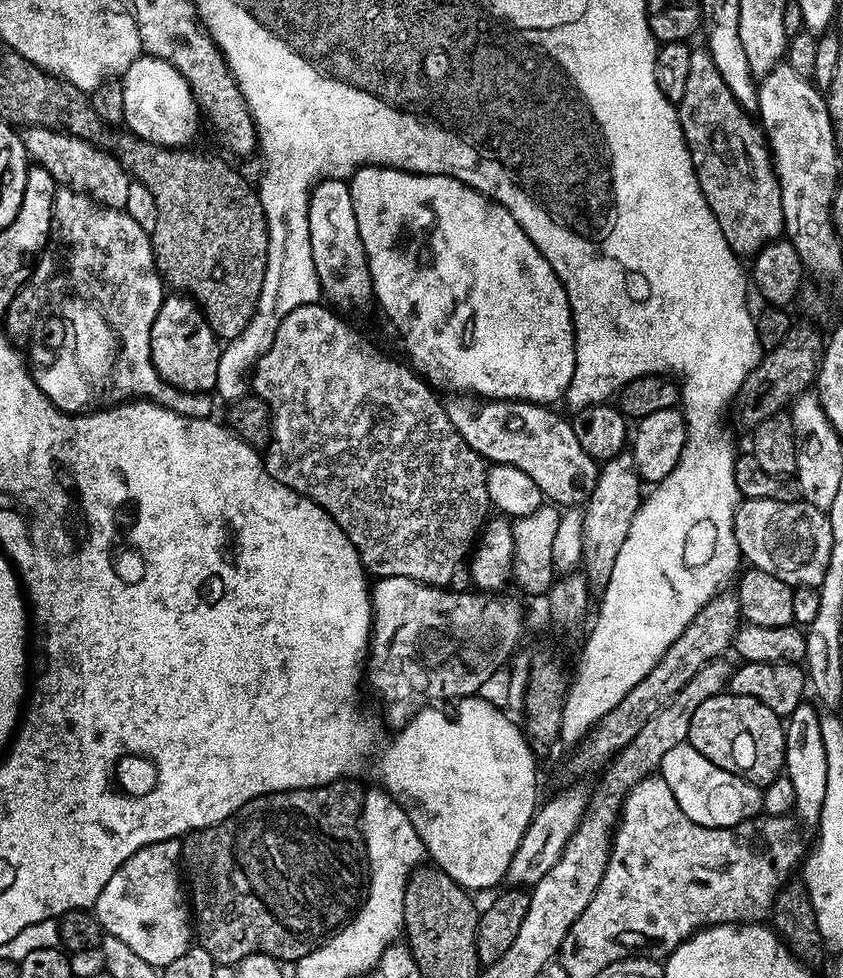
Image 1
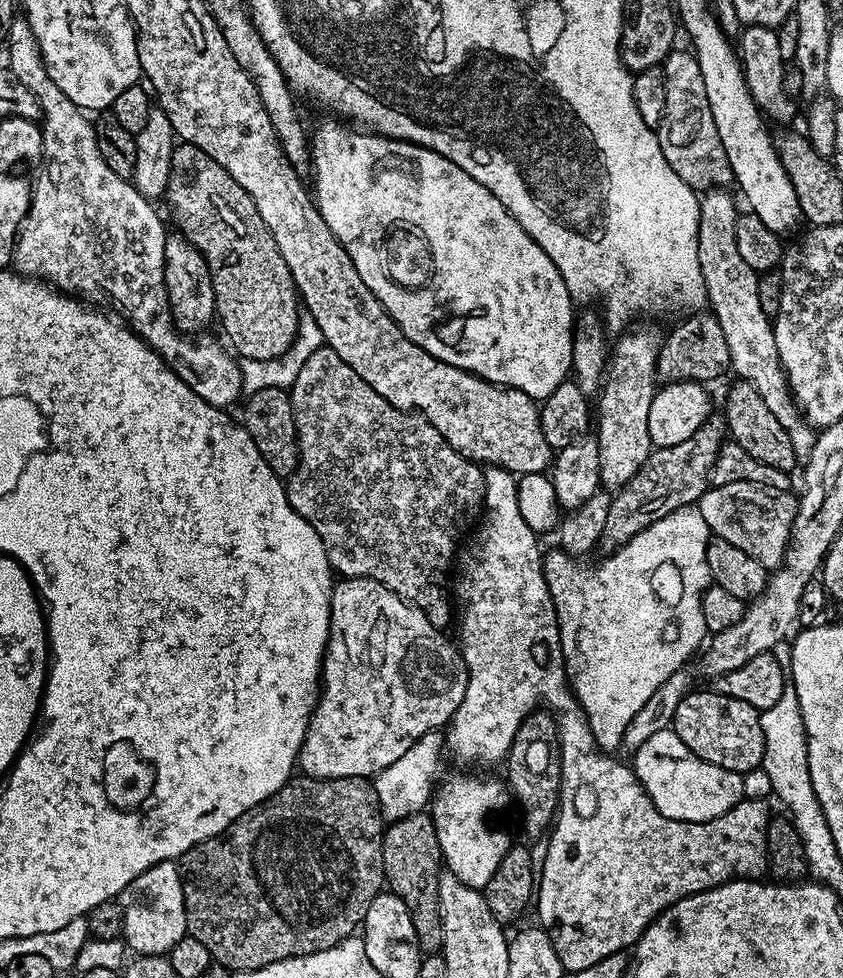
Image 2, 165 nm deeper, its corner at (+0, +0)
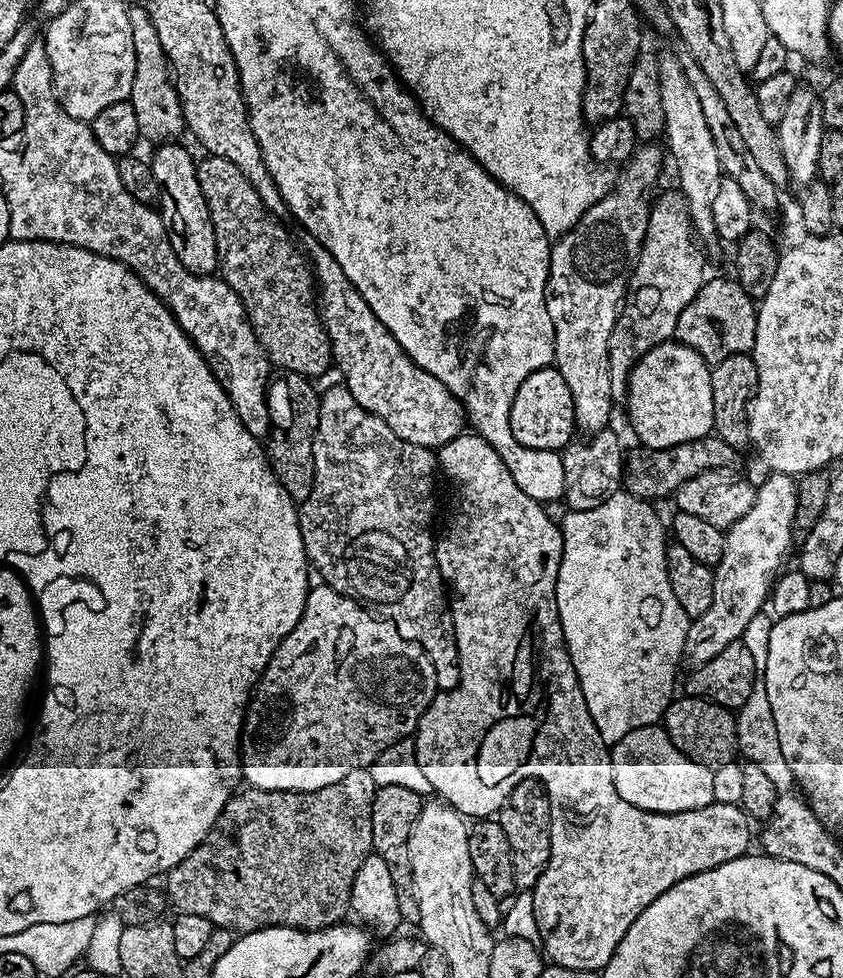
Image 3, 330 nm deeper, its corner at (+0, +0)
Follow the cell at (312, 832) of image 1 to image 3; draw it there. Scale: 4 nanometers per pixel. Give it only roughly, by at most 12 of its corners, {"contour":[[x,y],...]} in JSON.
{"contour":[[368,768],[235,793],[166,896],[318,932],[374,852]]}

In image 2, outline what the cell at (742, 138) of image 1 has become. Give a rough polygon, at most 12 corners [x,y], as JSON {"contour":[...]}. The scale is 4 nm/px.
{"contour":[[691,51],[663,62],[660,149],[694,190],[733,183]]}

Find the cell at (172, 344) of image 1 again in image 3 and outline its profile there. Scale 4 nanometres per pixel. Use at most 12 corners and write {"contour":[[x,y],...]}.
{"contour":[[183,143],[150,157],[159,211],[182,266],[220,263],[214,222]]}

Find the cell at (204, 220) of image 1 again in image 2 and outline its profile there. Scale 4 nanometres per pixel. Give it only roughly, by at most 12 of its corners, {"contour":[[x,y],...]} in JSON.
{"contour":[[180,142],[167,200],[206,258],[218,324],[278,359],[302,304],[252,196]]}

